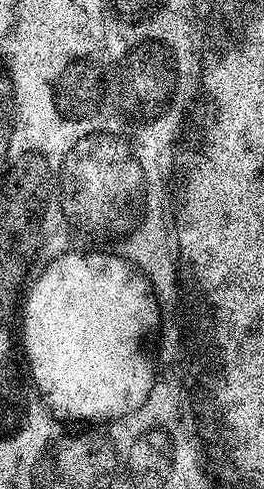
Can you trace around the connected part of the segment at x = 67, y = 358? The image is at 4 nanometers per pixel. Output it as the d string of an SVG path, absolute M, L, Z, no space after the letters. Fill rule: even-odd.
M65 256L65 257L64 257L64 258L62 258L62 259L61 259L61 260L57 260L57 264L53 264L53 268L49 268L49 272L45 272L45 276L41 276L41 280L37 280L37 288L33 288L33 293L35 293L35 295L36 295L36 296L29 296L29 308L28 308L28 310L27 310L27 311L26 311L26 312L21 312L21 313L20 313L20 316L19 316L19 332L20 332L20 336L19 336L19 340L20 340L20 343L21 343L21 344L22 344L22 345L23 345L23 356L24 356L24 359L25 359L25 360L26 360L26 361L28 361L28 363L29 363L29 360L30 360L30 362L31 362L31 363L33 363L33 368L34 368L34 370L35 370L35 371L37 371L37 373L35 373L35 374L34 374L34 373L32 373L32 376L31 376L31 383L32 383L32 385L33 385L33 387L34 387L34 388L36 388L36 389L37 389L37 394L38 394L38 396L40 396L40 397L41 397L41 399L42 399L42 400L44 400L44 401L46 401L46 402L47 402L47 404L48 404L48 410L49 410L49 412L50 412L50 413L51 413L51 415L53 415L53 418L54 418L54 420L56 420L56 421L58 421L58 422L69 422L69 421L65 421L65 420L93 420L93 421L89 421L89 422L112 422L112 421L115 421L115 420L121 420L121 419L122 419L122 418L124 418L124 416L129 416L129 415L130 415L130 414L132 414L132 412L134 412L134 411L135 411L135 410L136 410L136 408L138 408L138 407L139 407L139 406L143 406L143 402L147 402L147 398L148 398L148 397L149 397L149 391L150 391L150 390L152 390L152 388L153 388L153 386L154 386L154 383L155 383L155 364L154 364L154 361L152 361L152 360L149 360L149 359L148 359L148 358L147 358L147 357L145 357L145 356L141 356L141 336L145 336L145 332L149 332L149 328L153 328L153 324L157 324L157 307L156 307L156 306L154 306L154 304L153 304L153 296L149 296L149 284L145 284L145 280L141 280L141 276L137 276L137 272L133 272L133 271L131 271L131 270L130 270L130 269L129 269L129 267L128 267L128 266L126 266L126 264L121 264L121 260L113 260L113 259L111 259L111 258L99 258L99 257L97 257L97 256ZM45 299L49 299L49 308L50 308L50 312L49 312L49 316L50 316L50 320L49 320L49 324L44 324L44 322L43 322L43 321L41 321L41 320L36 320L36 318L35 318L35 317L36 317L36 316L41 316L41 315L43 315L43 314L44 314L44 312L45 312L45 308L44 308L44 306L43 306L43 305L41 305L41 302L43 302L43 300L45 300Z

